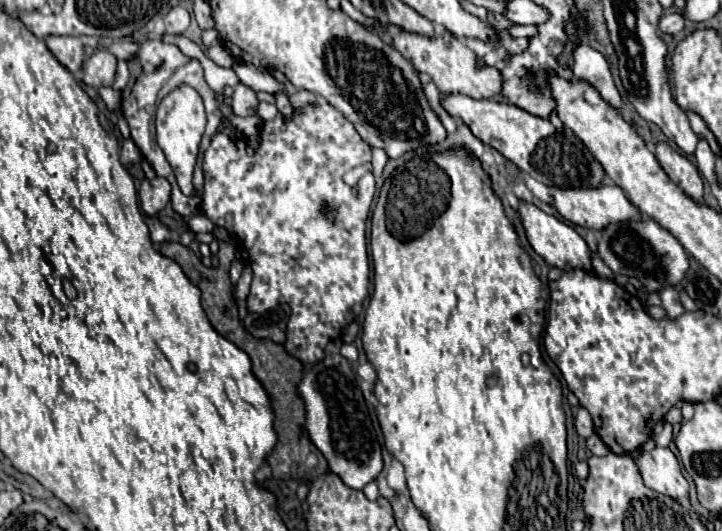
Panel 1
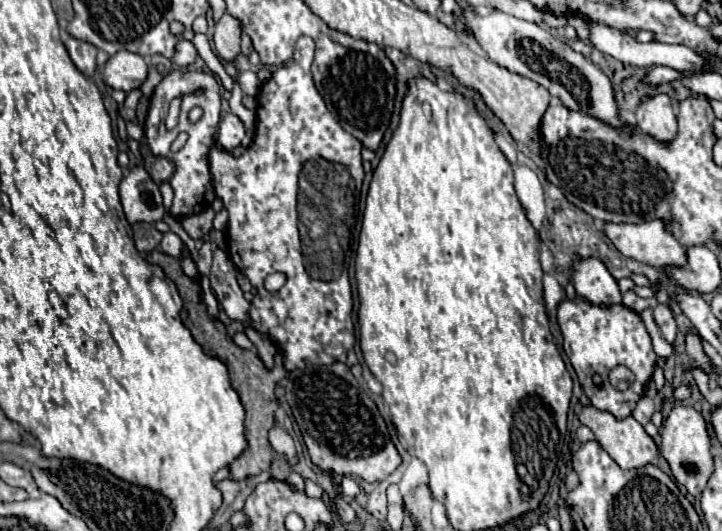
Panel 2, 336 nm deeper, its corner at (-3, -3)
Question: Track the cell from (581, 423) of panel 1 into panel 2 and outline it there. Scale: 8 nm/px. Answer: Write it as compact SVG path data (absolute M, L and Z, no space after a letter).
M593 405L581 407L579 411L579 421L583 425L587 425L593 433L595 439L599 441L599 445L613 457L613 461L621 467L621 469L637 469L643 467L647 463L655 463L659 457L659 449L653 443L653 439L645 433L643 425L637 423L631 415L627 419L617 419L615 415L611 415L609 411L599 411Z

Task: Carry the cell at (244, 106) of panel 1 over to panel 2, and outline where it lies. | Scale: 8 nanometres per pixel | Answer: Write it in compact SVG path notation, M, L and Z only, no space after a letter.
M233 113L225 115L225 117L221 119L221 123L219 123L217 145L219 145L223 151L231 153L235 147L241 145L241 139L243 139L243 137L245 137L245 127L243 127L241 119L239 119L237 115L233 115Z

